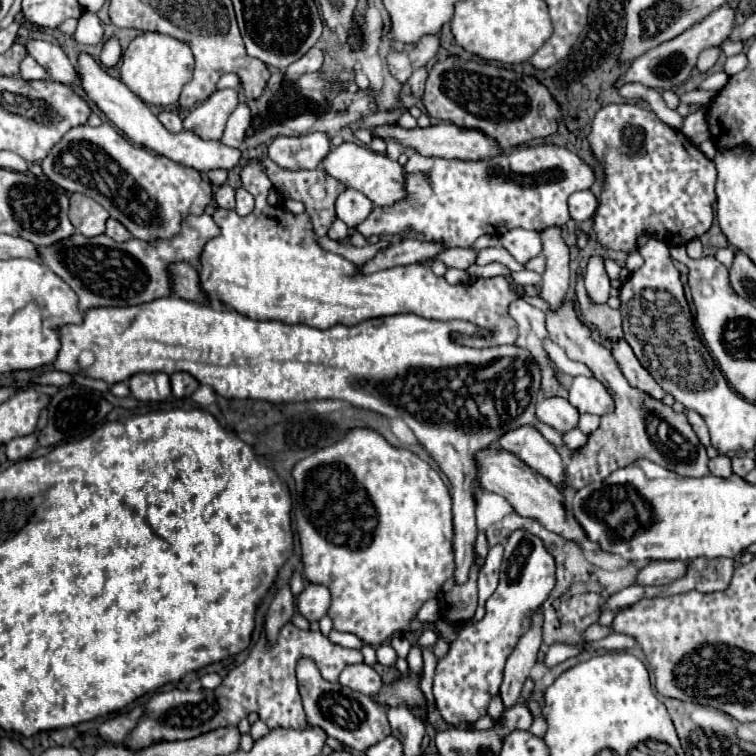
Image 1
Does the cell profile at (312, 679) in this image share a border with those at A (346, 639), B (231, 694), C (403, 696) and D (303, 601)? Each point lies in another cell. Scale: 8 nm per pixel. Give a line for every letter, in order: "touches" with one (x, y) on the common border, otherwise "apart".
A: apart
B: touches (297, 682)
C: touches (379, 702)
D: apart

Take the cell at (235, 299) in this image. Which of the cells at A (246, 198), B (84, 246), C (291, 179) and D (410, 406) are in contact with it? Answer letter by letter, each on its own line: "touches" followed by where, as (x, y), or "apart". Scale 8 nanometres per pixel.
A: touches (254, 203)
B: touches (208, 239)
C: touches (265, 172)
D: touches (387, 316)

